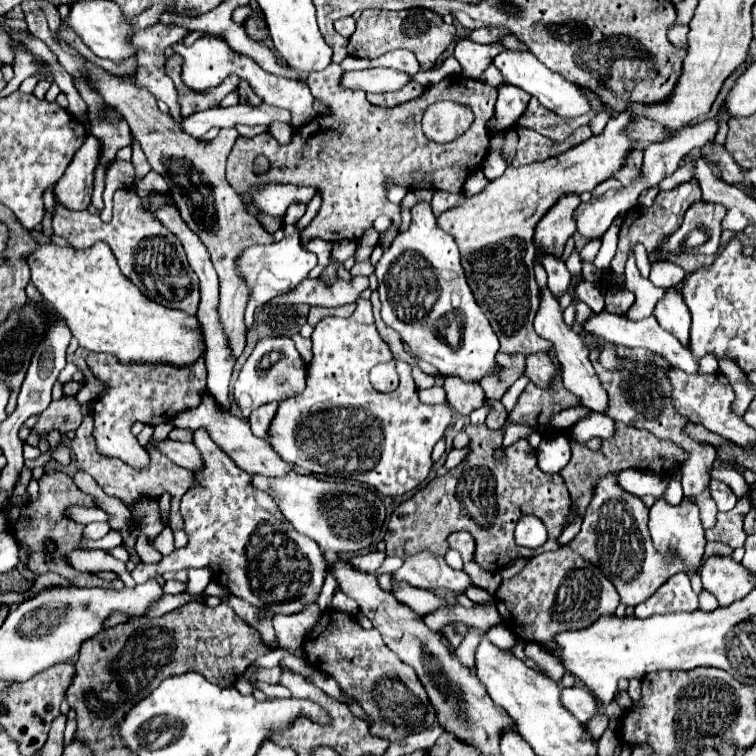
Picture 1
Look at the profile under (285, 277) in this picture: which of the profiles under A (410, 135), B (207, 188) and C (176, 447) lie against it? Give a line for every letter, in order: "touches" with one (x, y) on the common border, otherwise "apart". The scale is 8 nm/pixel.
A: touches (300, 240)
B: touches (244, 280)
C: apart

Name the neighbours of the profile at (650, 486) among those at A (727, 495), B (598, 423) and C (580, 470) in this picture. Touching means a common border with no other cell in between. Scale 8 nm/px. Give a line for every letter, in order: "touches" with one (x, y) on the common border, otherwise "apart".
A: apart
B: apart
C: touches (646, 471)

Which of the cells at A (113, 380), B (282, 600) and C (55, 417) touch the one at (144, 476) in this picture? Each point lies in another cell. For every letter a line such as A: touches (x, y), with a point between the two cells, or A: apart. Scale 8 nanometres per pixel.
A: touches (112, 456)
B: touches (181, 499)
C: touches (81, 422)

